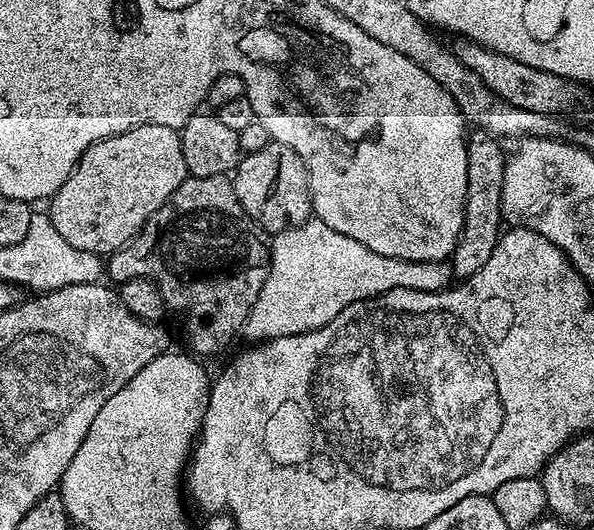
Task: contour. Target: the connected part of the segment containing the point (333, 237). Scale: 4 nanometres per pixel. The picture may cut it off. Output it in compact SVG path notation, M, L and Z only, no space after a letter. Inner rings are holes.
M310 219L303 225L293 225L279 233L270 242L269 252L271 269L267 272L265 287L261 287L261 295L257 303L253 303L245 324L246 335L251 336L250 340L255 343L270 341L272 337L312 333L315 329L325 327L337 315L341 315L345 306L370 297L379 297L382 293L394 289L441 291L448 288L453 281L450 264L441 261L402 261L377 255L369 251L369 247L357 243L357 239L349 239L349 235L333 231L333 227L318 219Z

